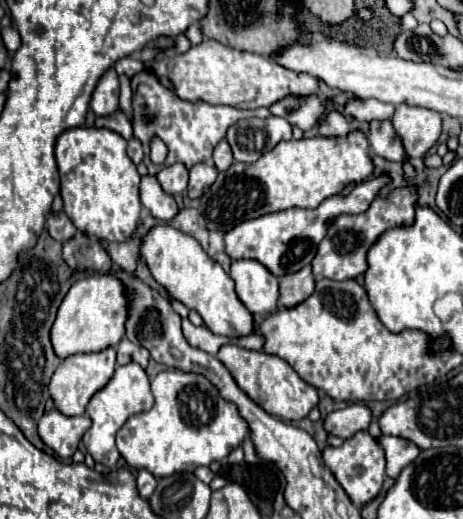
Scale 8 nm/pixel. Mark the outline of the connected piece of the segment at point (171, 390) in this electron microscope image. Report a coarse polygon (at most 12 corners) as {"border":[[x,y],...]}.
{"border":[[203,375],[151,381],[155,405],[117,449],[157,479],[227,457],[249,435]]}

